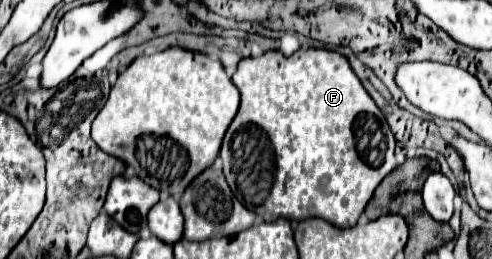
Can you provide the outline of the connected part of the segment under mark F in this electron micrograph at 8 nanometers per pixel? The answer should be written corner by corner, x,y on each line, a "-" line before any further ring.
299,49
291,57
267,51
261,57
243,59
233,75
233,83
241,93
241,107
221,145
223,175
233,195
265,223
279,217
289,221
319,217
339,229
353,227
377,185
397,163
393,157
395,137
387,129
381,109
351,71
349,61
327,49

